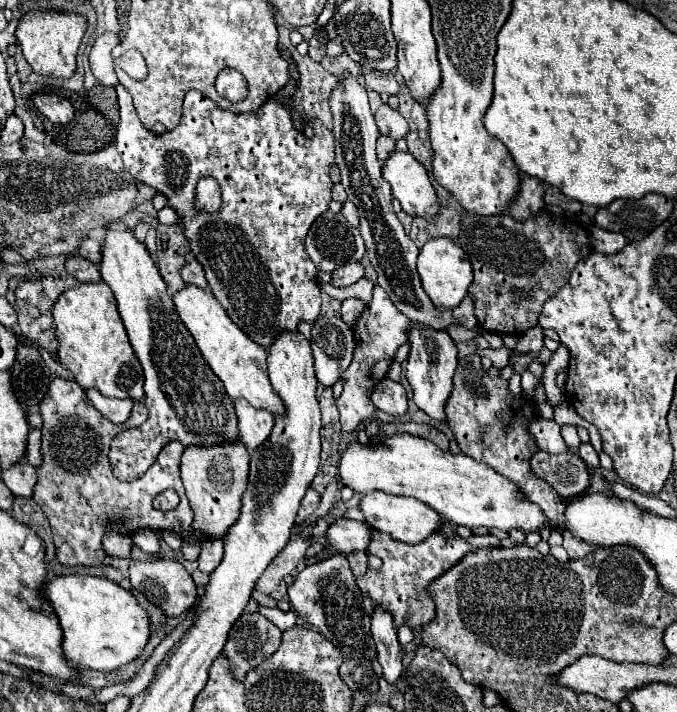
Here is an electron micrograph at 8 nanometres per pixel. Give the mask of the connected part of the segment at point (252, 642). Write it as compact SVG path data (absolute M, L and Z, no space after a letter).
M259 612L241 614L229 632L225 654L231 656L235 678L245 678L249 670L267 660L281 644L281 630Z

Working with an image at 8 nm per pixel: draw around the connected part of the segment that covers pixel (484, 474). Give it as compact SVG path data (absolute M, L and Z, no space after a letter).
M377 434L367 446L353 440L341 452L339 478L345 486L359 494L383 490L395 496L415 498L435 510L443 520L467 528L485 526L505 532L511 528L521 528L523 532L537 532L539 526L549 524L545 514L531 504L511 480L503 478L487 464L477 462L467 454L443 452L431 440L411 434Z

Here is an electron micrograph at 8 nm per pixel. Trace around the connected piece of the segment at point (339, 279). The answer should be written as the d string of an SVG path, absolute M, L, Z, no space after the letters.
M357 262L357 264L347 264L343 268L337 268L333 274L331 274L331 284L335 288L345 288L345 286L351 286L355 284L361 276L363 276L363 264Z

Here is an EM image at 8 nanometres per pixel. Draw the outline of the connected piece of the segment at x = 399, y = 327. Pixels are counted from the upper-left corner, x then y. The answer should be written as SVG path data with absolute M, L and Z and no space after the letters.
M375 286L373 288L373 300L367 304L367 308L363 310L363 314L355 326L357 350L355 350L351 366L343 374L343 394L337 398L337 408L341 414L341 426L345 432L355 430L357 424L367 420L375 412L375 406L369 400L369 392L373 390L373 384L377 384L381 378L385 378L397 348L407 342L405 330L409 326L411 326L411 320L407 316L403 316L393 306L393 302L389 300L389 296L385 294L385 290L381 286Z

